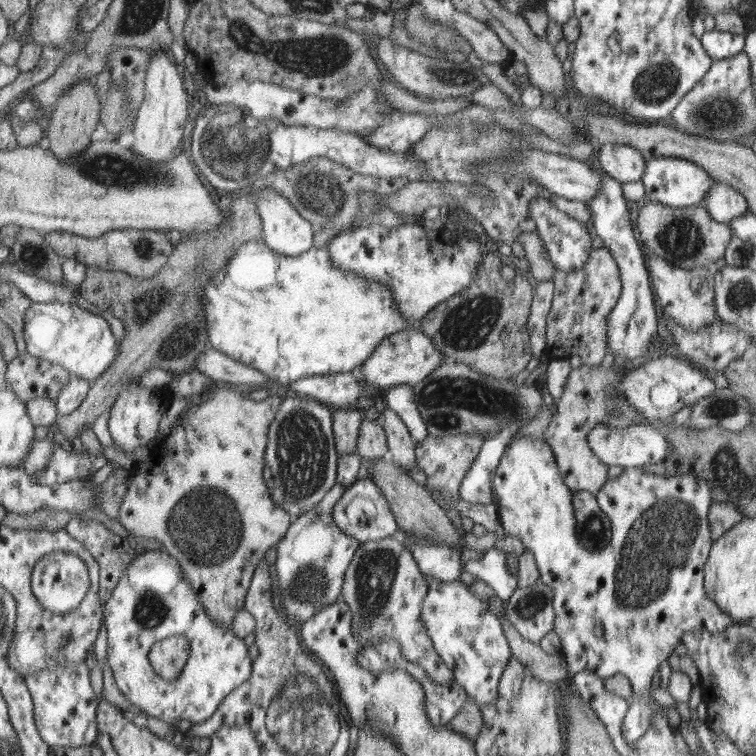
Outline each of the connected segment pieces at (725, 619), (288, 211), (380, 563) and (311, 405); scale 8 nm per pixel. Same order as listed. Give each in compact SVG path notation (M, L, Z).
M531 437L513 440L495 470L494 488L501 535L515 536L526 549L533 551L540 582L553 587L553 606L556 608L554 631L567 664L566 679L572 680L583 670L603 679L617 672L627 676L633 686L633 695L621 731L627 744L635 744L647 735L656 717L657 703L650 697L652 678L658 672L658 666L675 651L680 638L694 630L724 633L734 622L705 595L705 566L714 542L709 511L715 502L707 478L695 474L668 473L661 476L646 473L643 467L630 467L617 478L607 479L596 493L596 498L610 517L611 540L604 549L594 552L584 549L578 539L572 491L561 477L556 455L549 443Z
M254 187L250 193L255 193L257 211L264 223L262 239L272 250L278 254L295 257L313 248L316 243L314 224L305 219L285 196L279 195L274 189L268 187L261 189Z
M397 536L360 544L346 571L341 598L352 611L352 634L364 647L378 647L386 640L396 640L405 657L420 665L435 683L456 684L453 670L442 660L426 634L423 605L430 586L426 584L413 554Z
M291 396L279 406L269 426L263 477L270 497L294 522L309 513L337 484L337 443L333 434L333 408L314 399Z

